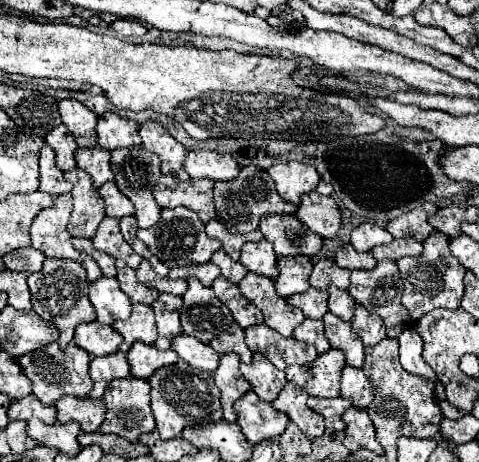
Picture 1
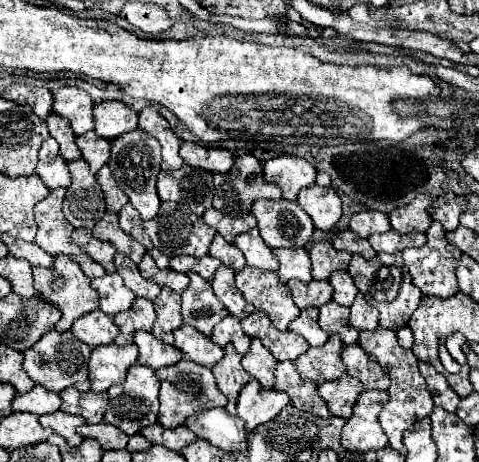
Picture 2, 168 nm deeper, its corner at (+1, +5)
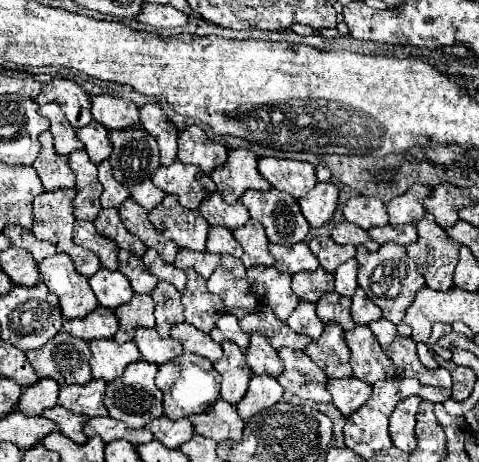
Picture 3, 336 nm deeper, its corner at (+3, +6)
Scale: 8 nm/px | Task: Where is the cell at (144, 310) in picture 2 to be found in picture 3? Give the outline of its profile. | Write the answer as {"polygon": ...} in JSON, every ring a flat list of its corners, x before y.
{"polygon":[[133,294,133,298,127,304,121,304,119,308,115,308,115,314,119,318,119,330,115,334,115,340,129,342,137,326,153,328,155,326,153,306,155,304,149,294]]}

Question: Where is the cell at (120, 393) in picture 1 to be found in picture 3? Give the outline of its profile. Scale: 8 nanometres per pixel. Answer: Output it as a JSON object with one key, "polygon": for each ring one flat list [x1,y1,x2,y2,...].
{"polygon":[[139,360,139,362,129,364,121,378,107,382,105,406,109,410,109,416,125,422,127,428,133,428,133,430,143,428,149,420,159,418,163,414,163,392,155,386,155,374,157,374,155,364]]}

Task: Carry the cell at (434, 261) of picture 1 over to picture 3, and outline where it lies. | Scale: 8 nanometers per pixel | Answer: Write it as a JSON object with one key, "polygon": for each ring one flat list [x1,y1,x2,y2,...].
{"polygon":[[425,214,417,222,419,238,407,246,429,288,449,290,453,286,453,270,459,262,459,244,445,236,445,230,435,222,433,214]]}

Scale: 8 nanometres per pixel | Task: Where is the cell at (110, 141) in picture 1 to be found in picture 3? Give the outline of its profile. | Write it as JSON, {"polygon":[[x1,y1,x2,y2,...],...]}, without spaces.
{"polygon":[[93,96,91,114,107,130,123,130,139,124,139,108,129,98,119,96]]}

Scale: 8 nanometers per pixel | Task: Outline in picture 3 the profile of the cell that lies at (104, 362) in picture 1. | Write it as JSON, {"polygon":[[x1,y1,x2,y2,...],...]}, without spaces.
{"polygon":[[101,338,89,342,91,348,91,372,95,378,111,382,119,378,127,364,141,360,141,352,135,342,117,344,113,338]]}

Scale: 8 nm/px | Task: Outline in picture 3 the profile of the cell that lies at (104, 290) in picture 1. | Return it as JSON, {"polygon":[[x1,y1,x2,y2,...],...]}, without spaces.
{"polygon":[[101,268,95,276,89,278,89,284,99,300,101,306,117,308,119,304,125,304,133,296,133,288,125,274,119,270,107,270]]}

